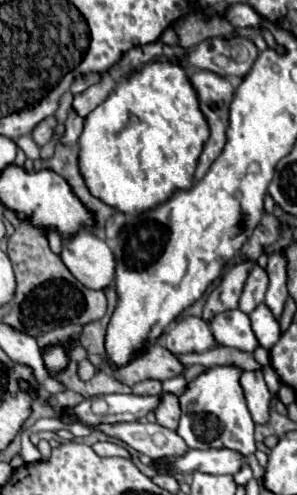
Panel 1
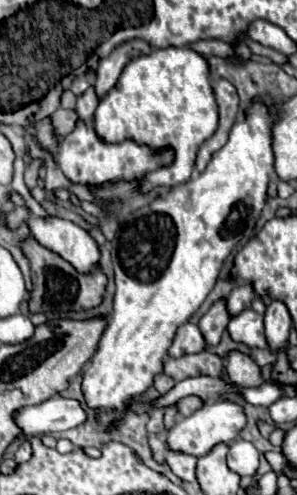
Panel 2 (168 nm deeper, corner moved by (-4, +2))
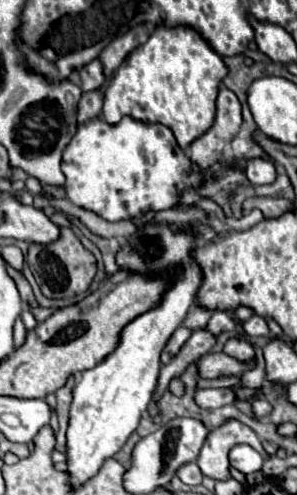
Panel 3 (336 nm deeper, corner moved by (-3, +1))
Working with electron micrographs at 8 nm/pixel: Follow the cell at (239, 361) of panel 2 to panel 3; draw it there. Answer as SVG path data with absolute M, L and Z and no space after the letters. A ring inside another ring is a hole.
M229 338L227 344L225 344L225 354L241 360L241 362L247 362L255 356L255 350L253 346L247 342L247 340L241 340L241 338Z

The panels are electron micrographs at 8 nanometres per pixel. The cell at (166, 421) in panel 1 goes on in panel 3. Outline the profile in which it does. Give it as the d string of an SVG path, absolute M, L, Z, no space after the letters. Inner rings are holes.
M203 388L195 394L195 402L201 408L221 408L225 404L233 404L235 398L235 388Z

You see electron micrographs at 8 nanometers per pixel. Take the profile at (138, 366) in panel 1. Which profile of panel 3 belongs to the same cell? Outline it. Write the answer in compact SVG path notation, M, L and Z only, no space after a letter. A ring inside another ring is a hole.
M225 352L205 354L197 360L201 378L219 378L219 376L241 376L243 372L255 368L255 358L251 362L239 362Z

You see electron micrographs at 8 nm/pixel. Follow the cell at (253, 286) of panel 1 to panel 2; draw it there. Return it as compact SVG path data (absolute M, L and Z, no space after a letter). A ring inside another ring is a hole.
M246 281L246 283L240 283L232 289L232 293L228 295L226 307L228 307L230 315L238 315L240 311L248 309L254 299L256 299L256 293L252 293L252 285L248 285L248 281Z

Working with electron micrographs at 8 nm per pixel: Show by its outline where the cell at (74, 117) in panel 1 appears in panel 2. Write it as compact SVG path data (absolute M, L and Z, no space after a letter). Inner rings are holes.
M90 87L84 95L78 97L78 103L76 103L76 113L78 113L78 119L84 123L84 125L92 125L92 115L98 107L98 97L94 93L94 89Z

